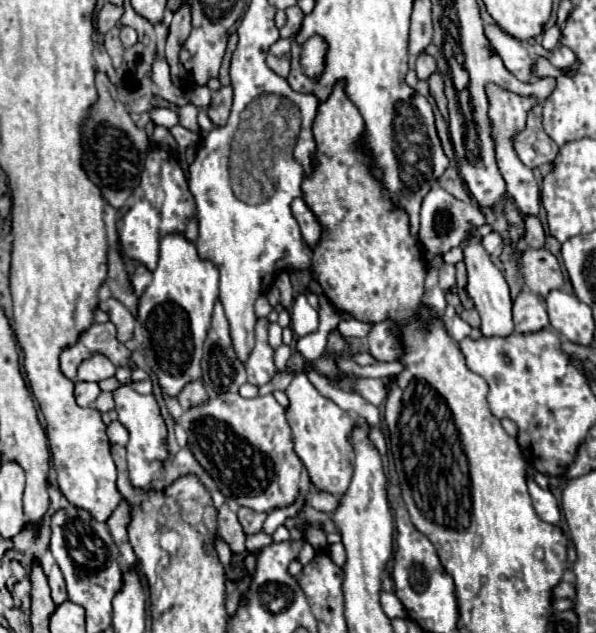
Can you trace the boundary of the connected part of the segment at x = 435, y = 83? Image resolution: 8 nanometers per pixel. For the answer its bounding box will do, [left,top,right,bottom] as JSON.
[427,72,447,118]

